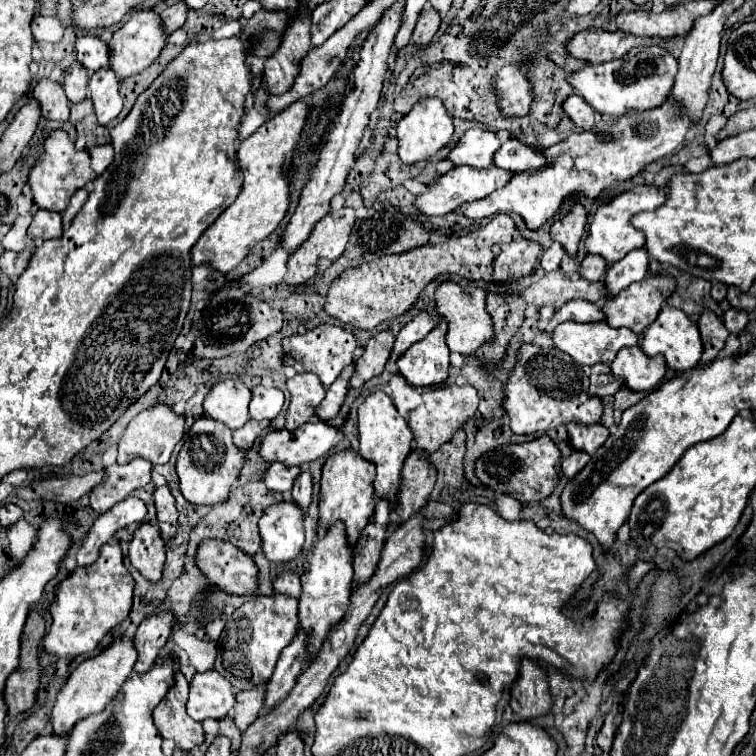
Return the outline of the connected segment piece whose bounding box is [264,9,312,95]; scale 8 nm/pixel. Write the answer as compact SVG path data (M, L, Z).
M300 9L288 25L280 49L264 63L264 79L270 95L284 95L292 87L296 73L300 73L300 61L310 49L310 15Z

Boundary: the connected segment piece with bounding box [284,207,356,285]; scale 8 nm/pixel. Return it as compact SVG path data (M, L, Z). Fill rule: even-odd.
M342 207L340 211L332 211L322 221L318 221L316 227L312 229L310 237L302 243L302 247L296 253L290 255L290 259L288 259L288 271L284 275L284 281L288 285L304 285L306 281L310 281L318 273L318 261L320 259L336 261L344 253L344 249L346 249L350 231L354 227L354 221L356 221L354 209L350 209L350 207Z

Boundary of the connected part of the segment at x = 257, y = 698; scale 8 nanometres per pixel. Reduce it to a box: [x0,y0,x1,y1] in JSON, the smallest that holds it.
[234,685,264,733]

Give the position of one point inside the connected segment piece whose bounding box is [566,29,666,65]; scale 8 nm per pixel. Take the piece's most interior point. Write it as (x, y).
(593, 45)

